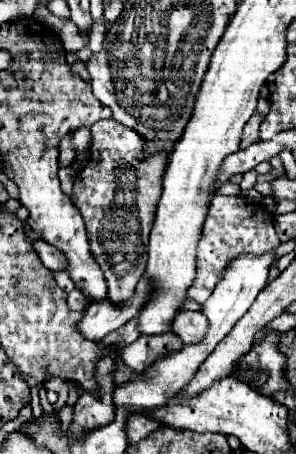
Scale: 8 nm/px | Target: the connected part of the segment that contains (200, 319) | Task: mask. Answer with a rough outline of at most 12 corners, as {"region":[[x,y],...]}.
{"region":[[178,312],[172,332],[184,344],[206,334],[202,312]]}

